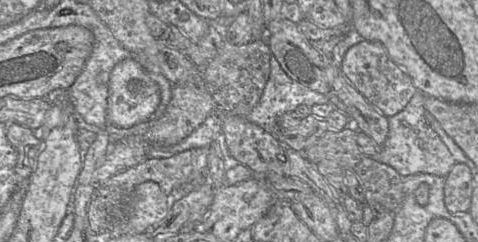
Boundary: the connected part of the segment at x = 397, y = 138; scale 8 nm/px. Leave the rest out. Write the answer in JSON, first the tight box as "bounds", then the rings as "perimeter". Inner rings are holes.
{"bounds":[371,91,456,177],"perimeter":[[[417,91],[406,107],[394,116],[388,118],[388,134],[382,147],[376,155],[371,156],[375,160],[394,168],[400,176],[405,177],[412,174],[425,173],[439,177],[446,177],[453,165],[456,163],[448,148],[442,142],[438,134],[432,129],[426,120],[426,109],[424,107],[424,94]]]}

